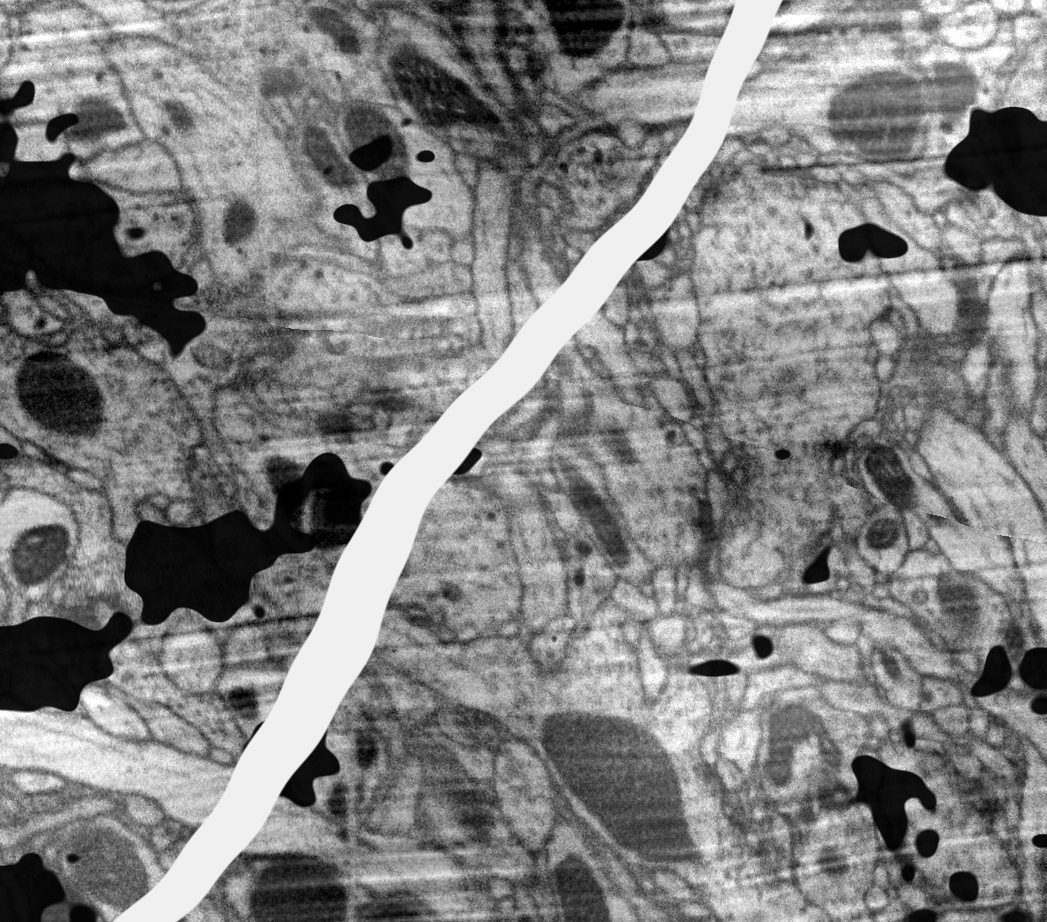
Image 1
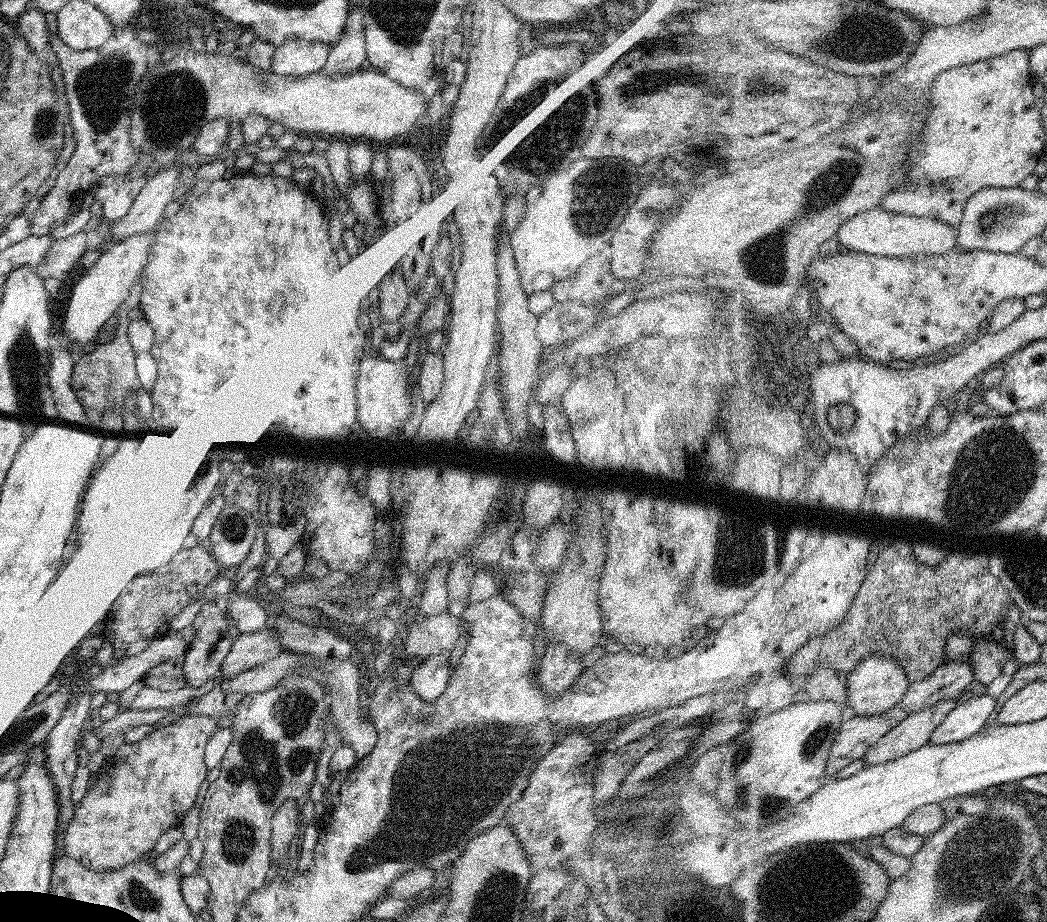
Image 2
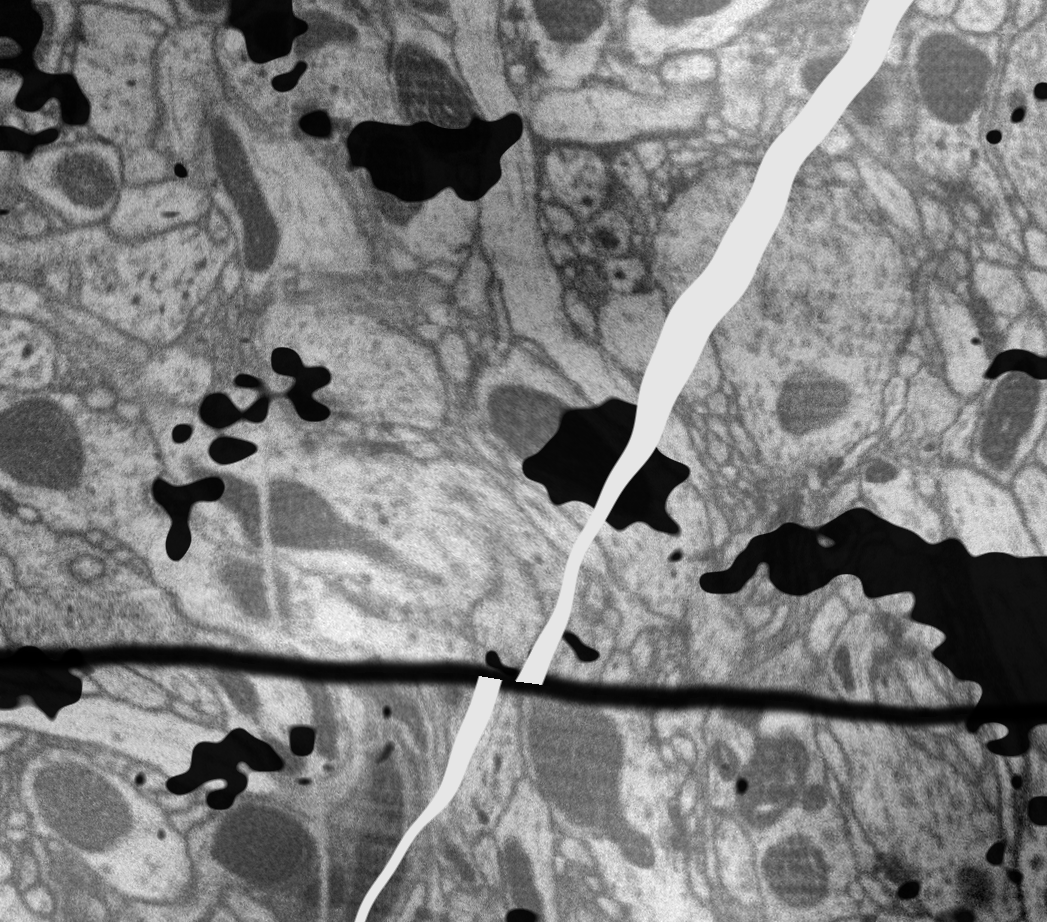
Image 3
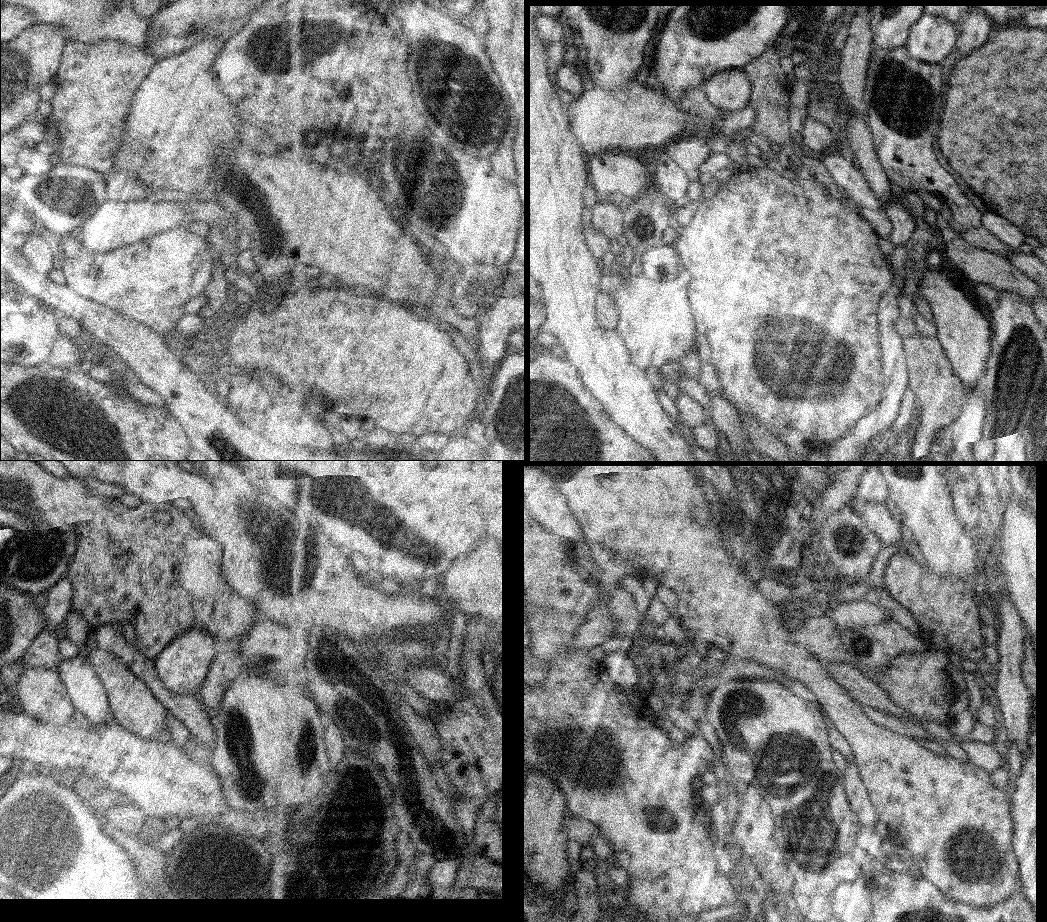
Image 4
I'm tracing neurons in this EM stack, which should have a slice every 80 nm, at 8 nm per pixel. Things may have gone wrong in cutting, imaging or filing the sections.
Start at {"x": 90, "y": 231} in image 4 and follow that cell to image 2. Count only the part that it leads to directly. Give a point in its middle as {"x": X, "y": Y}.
{"x": 879, "y": 234}

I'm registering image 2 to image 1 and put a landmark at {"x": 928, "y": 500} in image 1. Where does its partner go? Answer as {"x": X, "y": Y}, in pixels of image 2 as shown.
{"x": 115, "y": 469}

